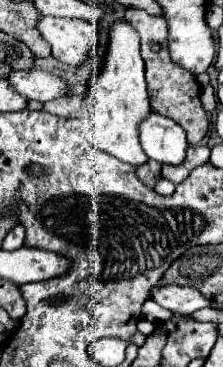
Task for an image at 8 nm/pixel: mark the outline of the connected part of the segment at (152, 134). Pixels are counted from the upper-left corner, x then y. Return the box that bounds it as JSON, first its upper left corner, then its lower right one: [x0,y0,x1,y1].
[139,112,185,164]

